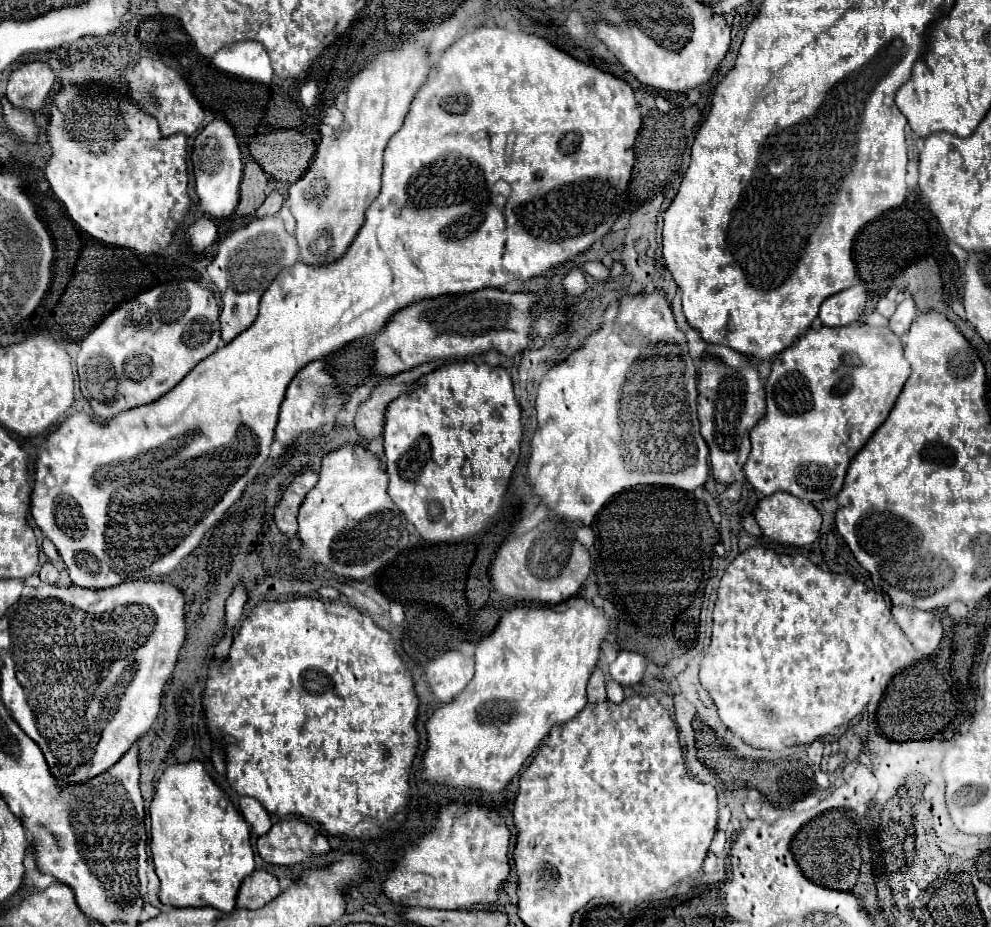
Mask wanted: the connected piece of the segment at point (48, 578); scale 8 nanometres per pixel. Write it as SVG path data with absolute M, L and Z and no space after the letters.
M45 561L39 569L39 577L43 583L57 583L59 581L59 571L51 561Z

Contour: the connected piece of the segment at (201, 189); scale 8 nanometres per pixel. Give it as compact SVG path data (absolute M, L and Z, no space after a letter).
M213 119L197 135L191 161L193 161L193 173L195 173L195 191L199 197L199 211L219 219L229 217L239 203L239 183L243 177L241 151L231 125L223 119Z

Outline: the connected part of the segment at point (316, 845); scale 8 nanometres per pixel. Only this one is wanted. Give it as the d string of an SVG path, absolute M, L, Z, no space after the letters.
M299 819L277 821L257 841L257 853L261 859L275 865L297 865L309 855L327 853L329 849L327 837Z

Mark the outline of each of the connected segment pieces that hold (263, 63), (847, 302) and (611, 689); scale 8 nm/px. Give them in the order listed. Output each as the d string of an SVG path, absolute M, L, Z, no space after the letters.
M255 41L233 43L229 47L219 49L211 61L223 73L235 75L239 79L265 83L265 85L273 83L273 67L261 43Z
M853 285L845 291L839 291L831 297L827 297L821 305L819 319L827 327L841 327L857 321L863 313L867 301L867 293L863 285Z
M609 679L607 683L605 683L605 687L607 687L607 697L609 697L609 701L615 701L615 703L619 703L619 701L623 701L623 687L617 683L617 681L613 681L613 679Z

